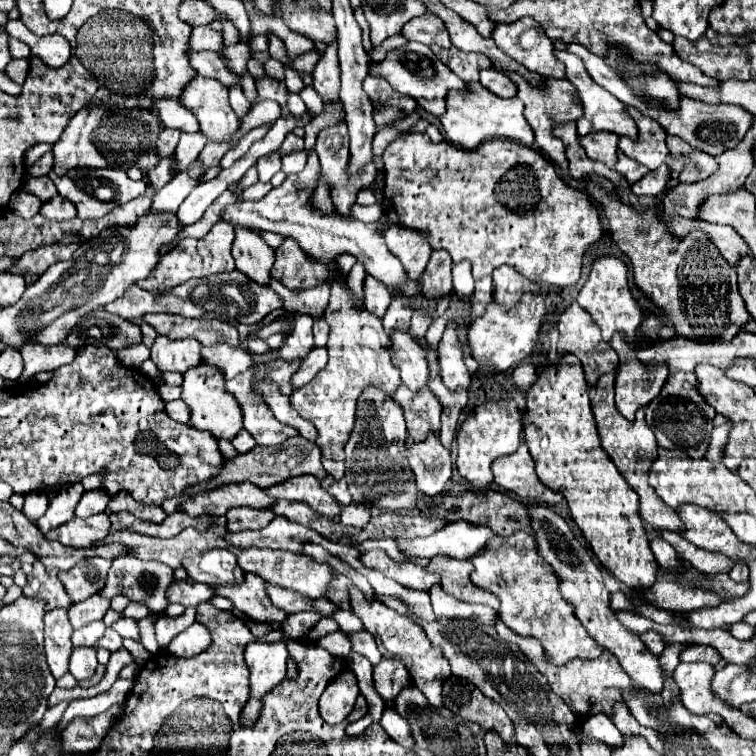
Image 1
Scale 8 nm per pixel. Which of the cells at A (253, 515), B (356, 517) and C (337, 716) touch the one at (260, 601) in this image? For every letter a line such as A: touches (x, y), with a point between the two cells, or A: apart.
A: apart
B: apart
C: apart

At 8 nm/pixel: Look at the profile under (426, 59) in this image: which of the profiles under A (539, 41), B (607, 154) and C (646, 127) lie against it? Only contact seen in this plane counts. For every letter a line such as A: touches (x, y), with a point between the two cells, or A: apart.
A: apart
B: apart
C: apart

